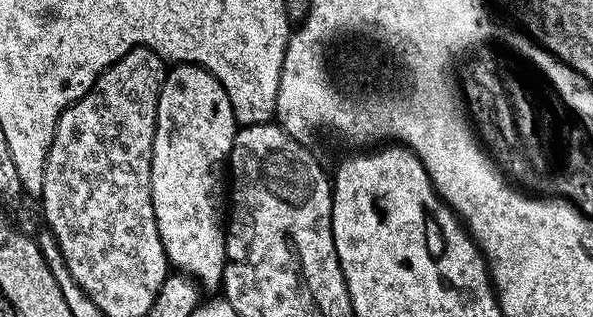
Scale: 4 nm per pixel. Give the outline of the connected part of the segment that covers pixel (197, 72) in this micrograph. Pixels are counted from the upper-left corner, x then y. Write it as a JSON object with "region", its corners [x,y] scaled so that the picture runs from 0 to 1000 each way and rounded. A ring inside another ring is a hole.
{"region":[[[309,199],[293,208],[280,233],[272,259],[272,287],[265,297],[265,404],[258,435],[258,505],[255,505],[255,558],[251,562],[251,606],[258,625],[258,656],[261,659],[261,697],[268,722],[272,770],[278,789],[278,814],[287,833],[292,830],[304,864],[331,886],[341,909],[374,902],[379,874],[379,735],[374,694],[366,694],[366,612],[373,603],[373,574],[383,565],[383,517],[386,486],[393,467],[393,448],[400,429],[403,391],[393,363],[390,319],[376,281],[376,268],[361,243],[354,224],[344,224],[339,211],[331,211],[325,199]]]}

